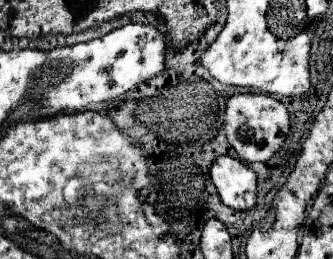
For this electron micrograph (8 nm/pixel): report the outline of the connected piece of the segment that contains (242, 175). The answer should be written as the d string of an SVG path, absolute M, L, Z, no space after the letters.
M219 156L211 166L213 184L225 206L233 210L251 210L257 200L257 174L231 156Z

